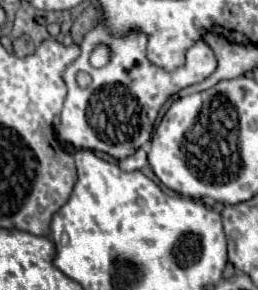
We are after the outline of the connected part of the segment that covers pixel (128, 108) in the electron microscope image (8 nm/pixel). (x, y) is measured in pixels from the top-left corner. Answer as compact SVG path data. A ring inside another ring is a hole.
M104 21L96 23L80 43L80 57L66 69L64 81L68 85L68 95L62 109L62 123L56 129L62 141L72 143L76 149L92 149L104 151L116 159L124 159L134 155L134 151L150 141L154 121L158 117L160 107L168 97L178 93L180 89L202 83L216 69L216 57L212 49L204 41L196 41L186 51L186 61L180 69L168 73L158 65L152 65L146 57L148 37L144 33L130 29L126 35L112 35ZM98 43L106 43L112 49L112 59L106 67L94 69L88 63L92 49ZM86 71L92 75L92 83L86 89L80 89L76 83L76 73Z

